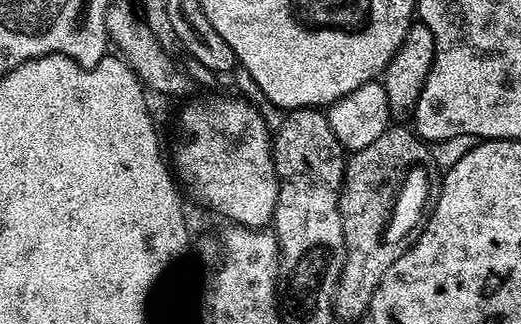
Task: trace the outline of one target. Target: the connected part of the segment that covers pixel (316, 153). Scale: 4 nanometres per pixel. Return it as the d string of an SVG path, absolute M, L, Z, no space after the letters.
M296 108L284 116L287 117L283 125L273 132L273 155L278 180L273 231L277 244L339 244L339 228L343 225L339 193L343 190L345 149L320 109Z

